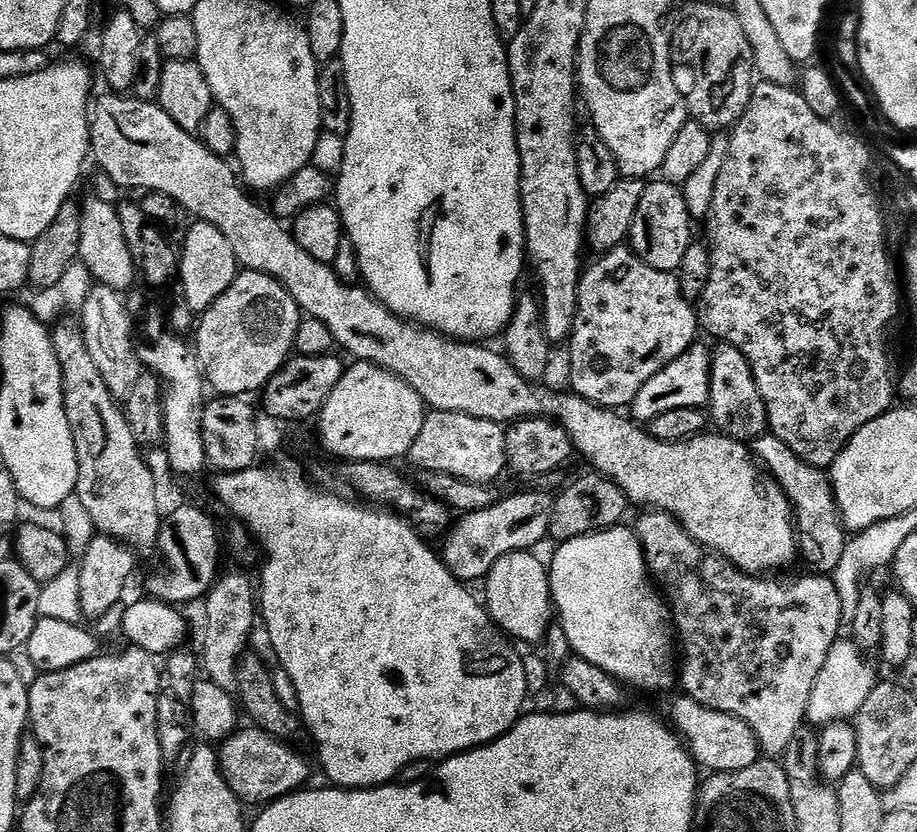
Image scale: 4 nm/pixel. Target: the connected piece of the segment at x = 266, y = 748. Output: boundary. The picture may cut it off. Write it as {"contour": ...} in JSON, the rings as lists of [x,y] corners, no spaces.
{"contour":[[[259,726],[247,727],[241,727],[233,732],[218,748],[220,773],[224,775],[224,781],[228,784],[232,793],[245,805],[267,806],[274,800],[282,800],[285,796],[291,796],[301,791],[307,785],[304,784],[308,780],[307,762],[283,739],[272,736]]]}

